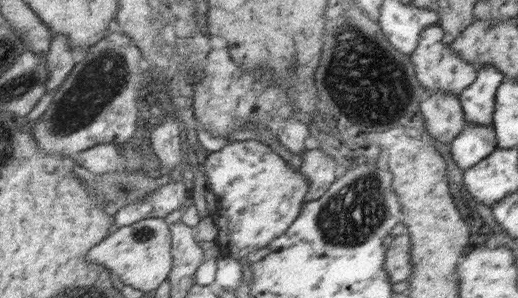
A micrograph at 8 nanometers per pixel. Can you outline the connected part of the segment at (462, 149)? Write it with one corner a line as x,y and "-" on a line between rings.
468,123
450,143
450,153
460,169
466,171
492,154
496,147
496,133
492,125

